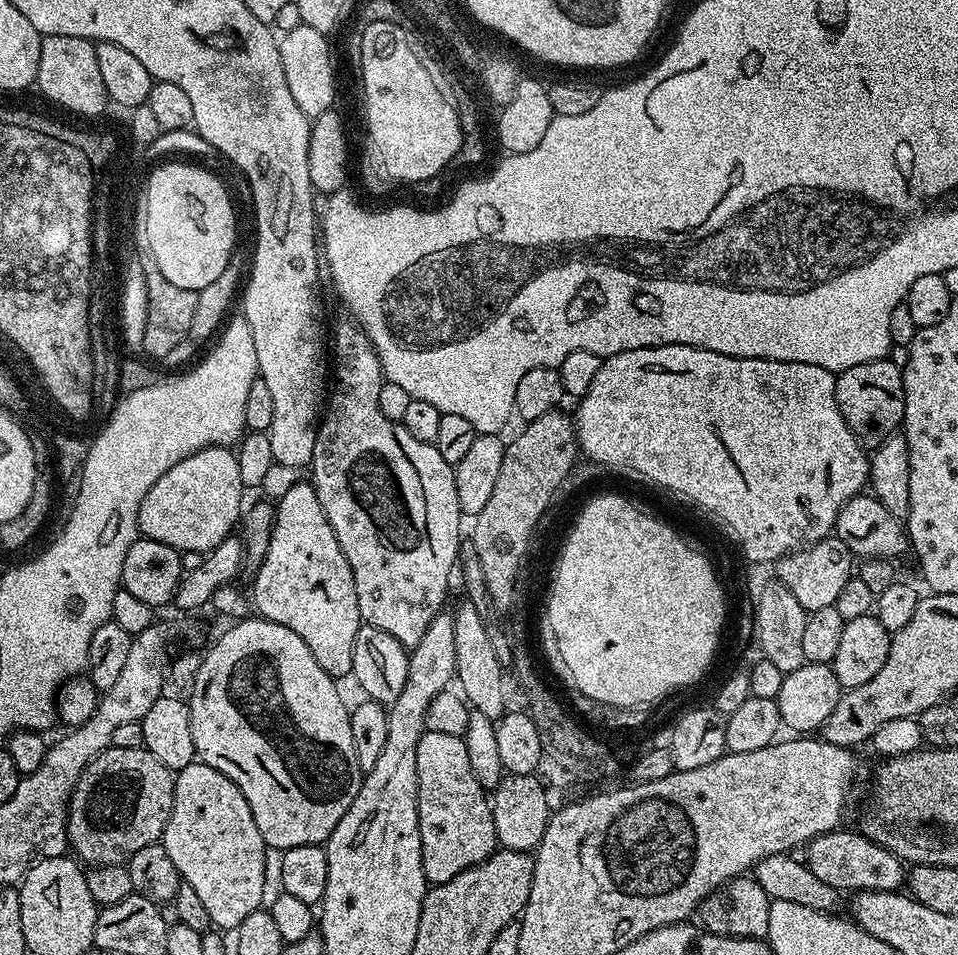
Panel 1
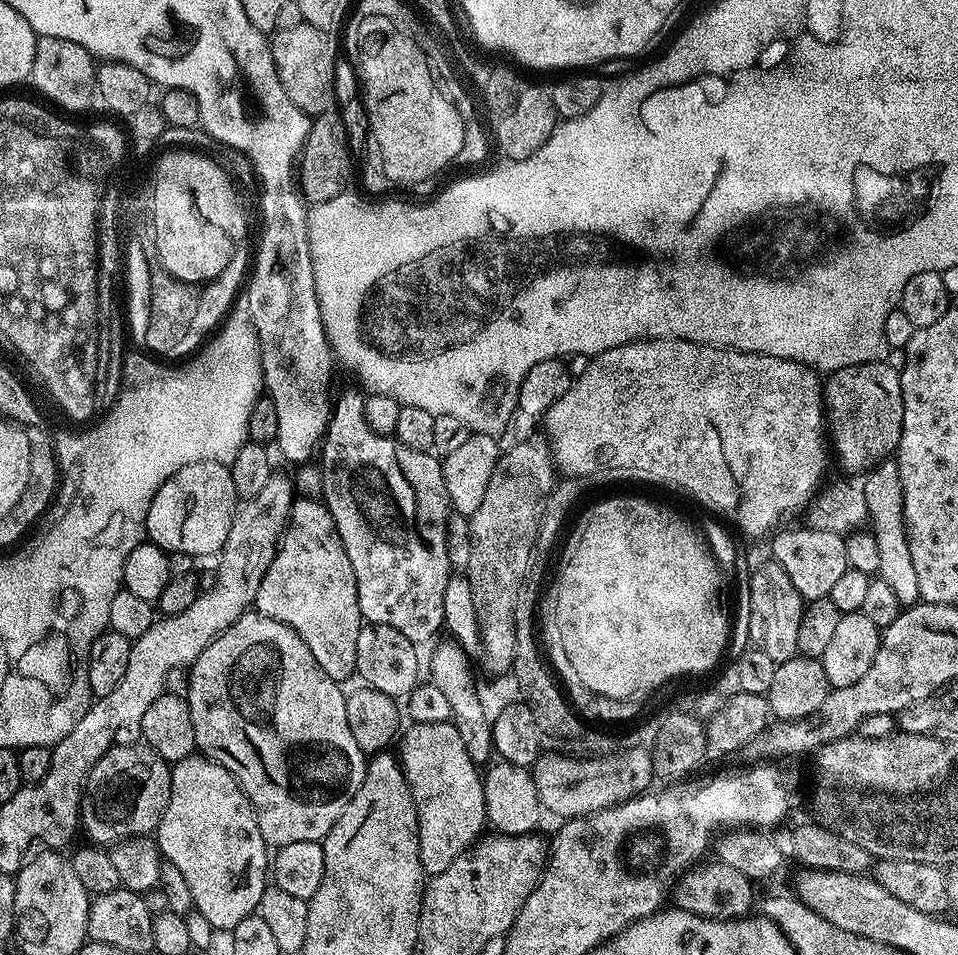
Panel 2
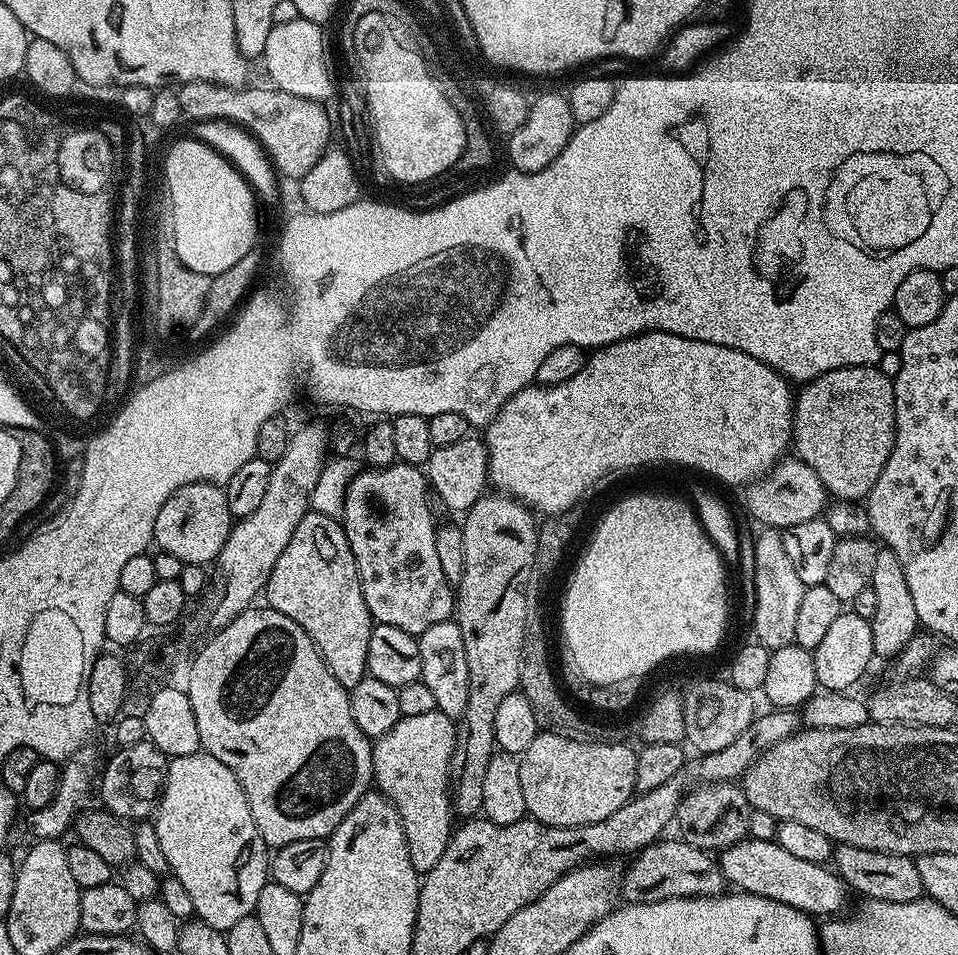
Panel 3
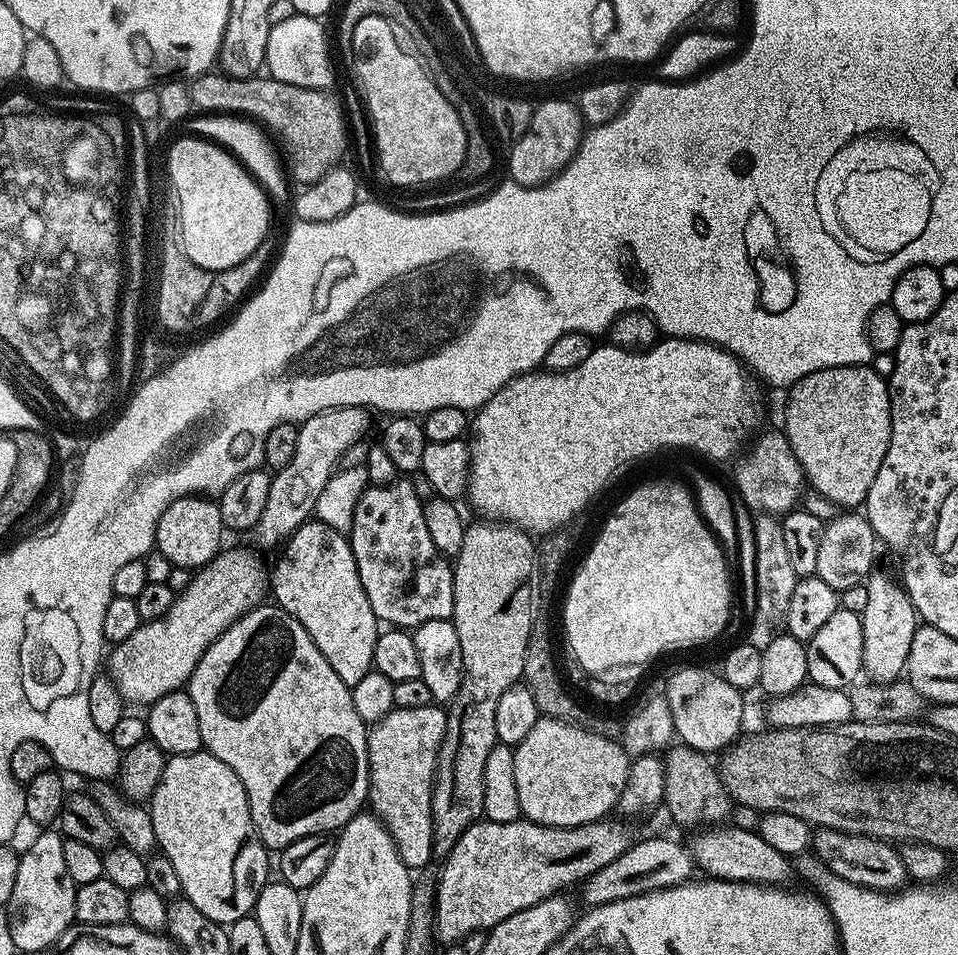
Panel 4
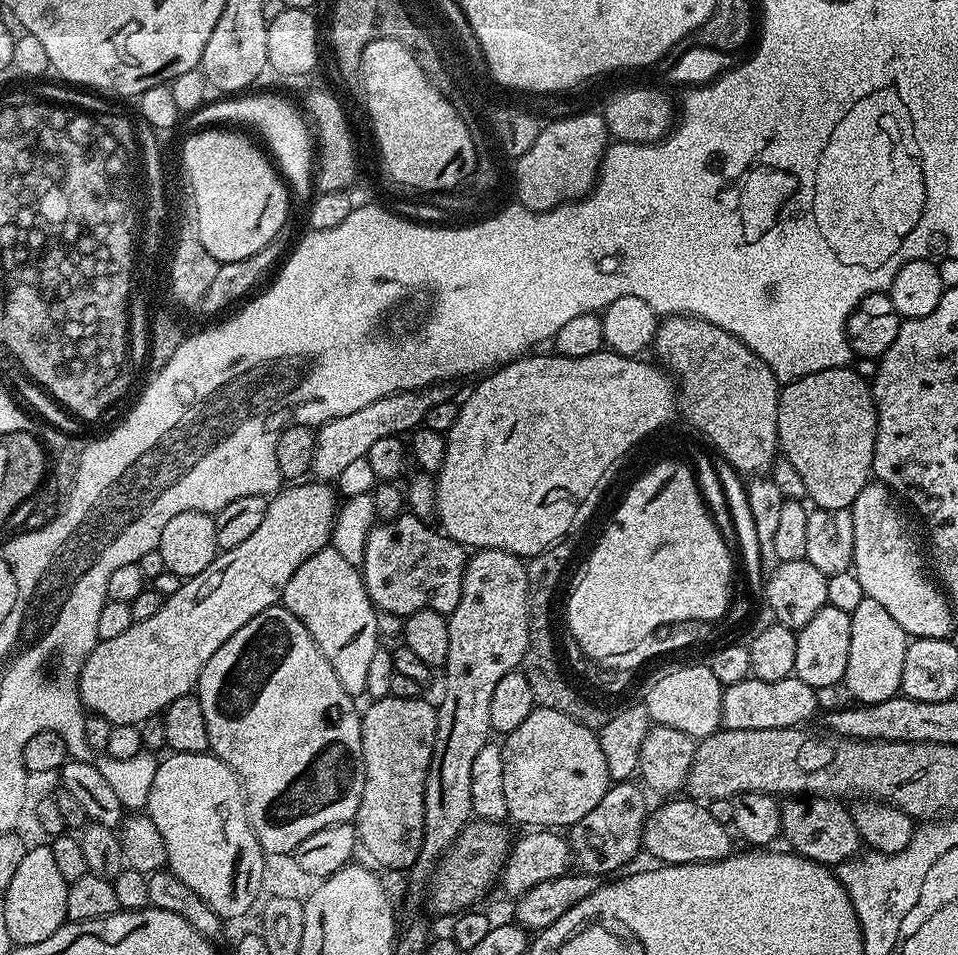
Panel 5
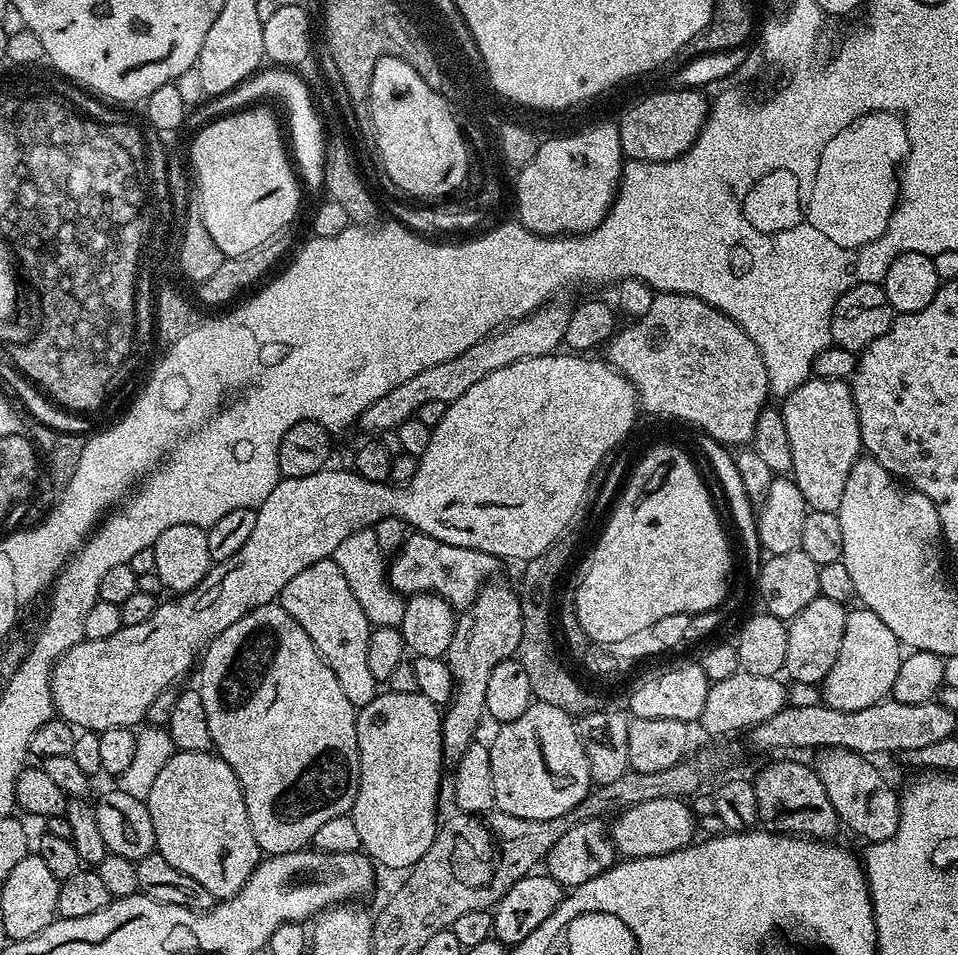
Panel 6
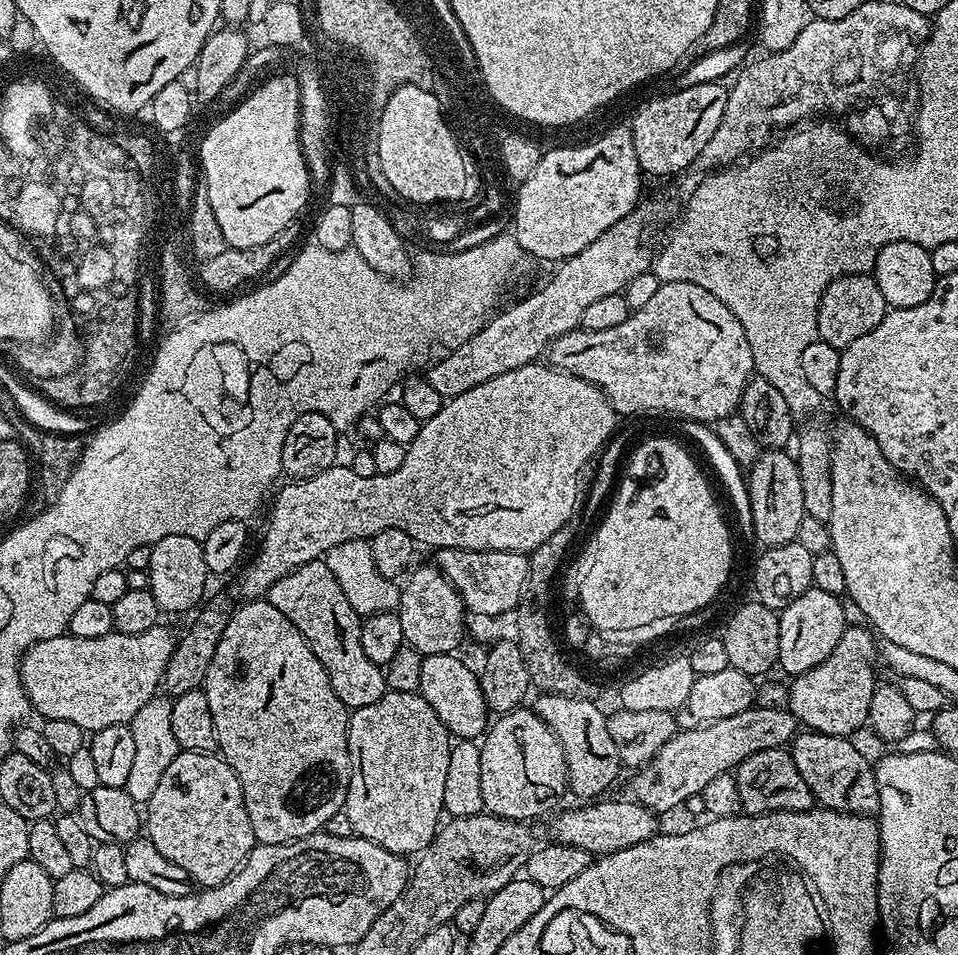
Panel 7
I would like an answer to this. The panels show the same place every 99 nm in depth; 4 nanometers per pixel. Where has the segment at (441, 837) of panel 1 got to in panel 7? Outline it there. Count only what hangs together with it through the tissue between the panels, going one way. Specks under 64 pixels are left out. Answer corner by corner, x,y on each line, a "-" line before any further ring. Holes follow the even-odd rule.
385,691
378,702
355,709
348,718
350,786
342,811
350,818
353,833
405,858
428,847
445,815
442,793
446,791
446,770
454,740
447,726
434,714
434,706
419,692

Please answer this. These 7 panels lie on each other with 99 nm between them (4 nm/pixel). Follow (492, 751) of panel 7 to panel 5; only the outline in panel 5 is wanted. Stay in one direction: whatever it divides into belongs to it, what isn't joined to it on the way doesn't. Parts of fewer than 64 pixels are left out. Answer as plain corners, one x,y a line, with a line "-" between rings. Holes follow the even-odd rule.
539,706
533,707
530,718
526,718
526,722
522,722
522,726
518,726
518,730
507,733
502,740
502,788
506,790
506,810
508,811
508,820
514,822
517,820
520,824
528,824
532,830
564,830
573,824
577,824
582,818
586,818
586,814
590,814
590,810
594,810
594,806
598,806
598,802
602,802
602,798
607,794
610,787
610,777
608,767
606,766
606,754
602,754
602,746
600,745
599,735
593,729
582,726
578,722
574,722
574,718
570,718
566,714
562,714
558,710
550,710

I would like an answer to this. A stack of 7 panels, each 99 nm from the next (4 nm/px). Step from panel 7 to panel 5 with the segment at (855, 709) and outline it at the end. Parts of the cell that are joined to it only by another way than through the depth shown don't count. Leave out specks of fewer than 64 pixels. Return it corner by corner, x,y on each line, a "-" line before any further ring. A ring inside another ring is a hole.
865,598
858,605
858,610
850,615
850,658
846,661
846,674
842,684
847,688
851,699
860,704
877,704
889,700
900,692
902,662
906,662
910,637
879,602

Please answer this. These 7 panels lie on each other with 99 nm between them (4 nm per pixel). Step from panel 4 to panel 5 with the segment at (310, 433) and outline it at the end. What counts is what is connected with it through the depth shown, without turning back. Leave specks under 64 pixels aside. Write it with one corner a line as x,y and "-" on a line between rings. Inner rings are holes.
433,386
414,392
395,392
386,398
378,398
378,402
370,402
370,406
362,406
362,410
354,410
354,414
346,414
319,425
315,429
316,445
311,475
320,482
335,481
335,476
342,475
351,464
361,463
370,446
380,438
403,437
421,427
430,406
438,406
438,402
450,399
450,392
446,389
444,386

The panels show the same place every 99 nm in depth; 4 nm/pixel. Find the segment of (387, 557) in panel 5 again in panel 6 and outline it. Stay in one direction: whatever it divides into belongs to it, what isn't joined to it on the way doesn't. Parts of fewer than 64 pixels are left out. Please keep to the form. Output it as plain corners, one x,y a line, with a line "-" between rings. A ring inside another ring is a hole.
413,531
405,538
400,551
391,557
386,569
392,589
401,596
407,598
417,592
432,592
441,596
453,609
463,610
472,605
480,589
495,577
492,575
500,567
502,561
498,556
491,556
482,550
450,546
446,542
438,542
438,538

